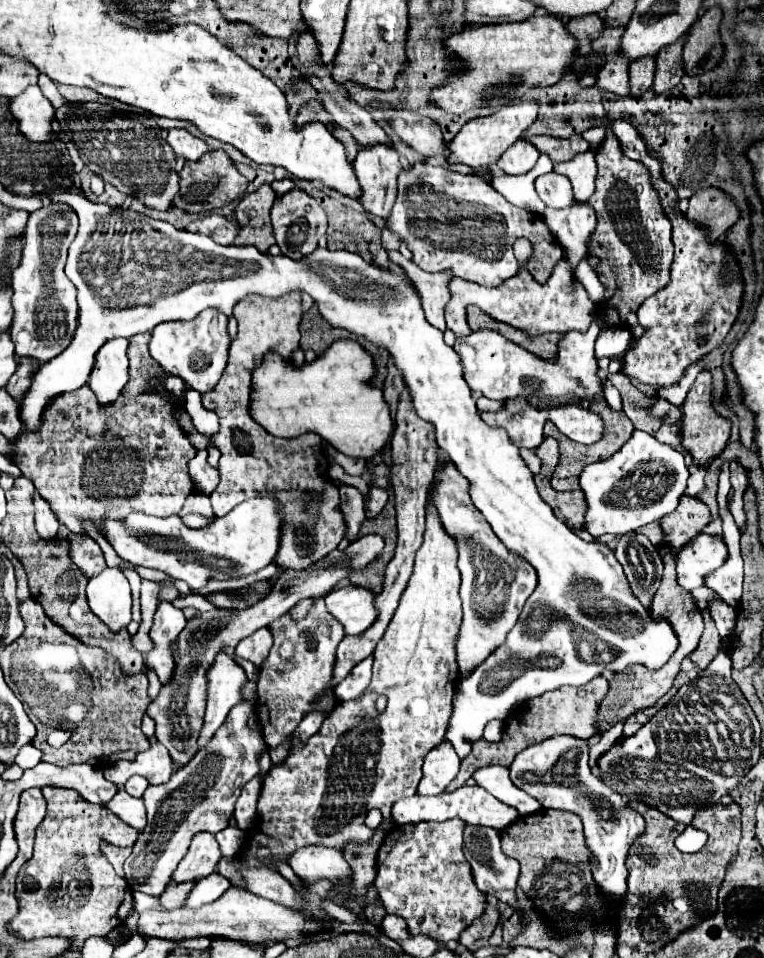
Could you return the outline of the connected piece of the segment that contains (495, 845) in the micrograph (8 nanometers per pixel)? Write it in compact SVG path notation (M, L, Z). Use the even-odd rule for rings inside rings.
M468 824L466 832L464 832L464 848L462 850L464 850L464 858L470 862L472 878L476 882L478 890L484 892L488 898L504 902L510 908L514 908L516 912L520 912L520 906L514 898L520 864L500 850L500 832L494 828L474 828Z

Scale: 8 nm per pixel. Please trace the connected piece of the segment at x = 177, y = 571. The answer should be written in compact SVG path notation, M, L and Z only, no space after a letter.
M274 494L250 498L224 518L216 518L206 528L188 528L180 516L156 518L146 514L130 514L126 520L102 518L102 536L112 544L118 558L152 570L162 570L176 580L184 580L192 590L208 584L210 578L230 580L240 574L252 574L270 564L276 556L280 522L280 502Z

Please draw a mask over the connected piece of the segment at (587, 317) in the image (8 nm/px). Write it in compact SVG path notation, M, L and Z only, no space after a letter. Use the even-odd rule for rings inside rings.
M562 258L554 266L554 272L546 284L536 284L536 280L522 268L518 276L506 280L498 288L486 288L486 286L478 286L474 282L462 280L462 278L452 278L448 284L448 290L450 290L450 300L444 306L446 324L459 338L467 337L472 333L468 329L468 322L466 322L466 306L468 304L476 304L486 314L490 314L494 320L510 324L510 326L514 326L526 334L532 334L532 336L546 334L546 332L566 334L570 330L586 332L586 328L590 328L590 324L598 312L598 306L588 298L586 288L574 276L574 268L570 266L570 262L566 258Z

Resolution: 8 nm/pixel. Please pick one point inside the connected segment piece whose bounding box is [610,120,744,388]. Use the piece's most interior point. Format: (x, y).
(691, 316)

